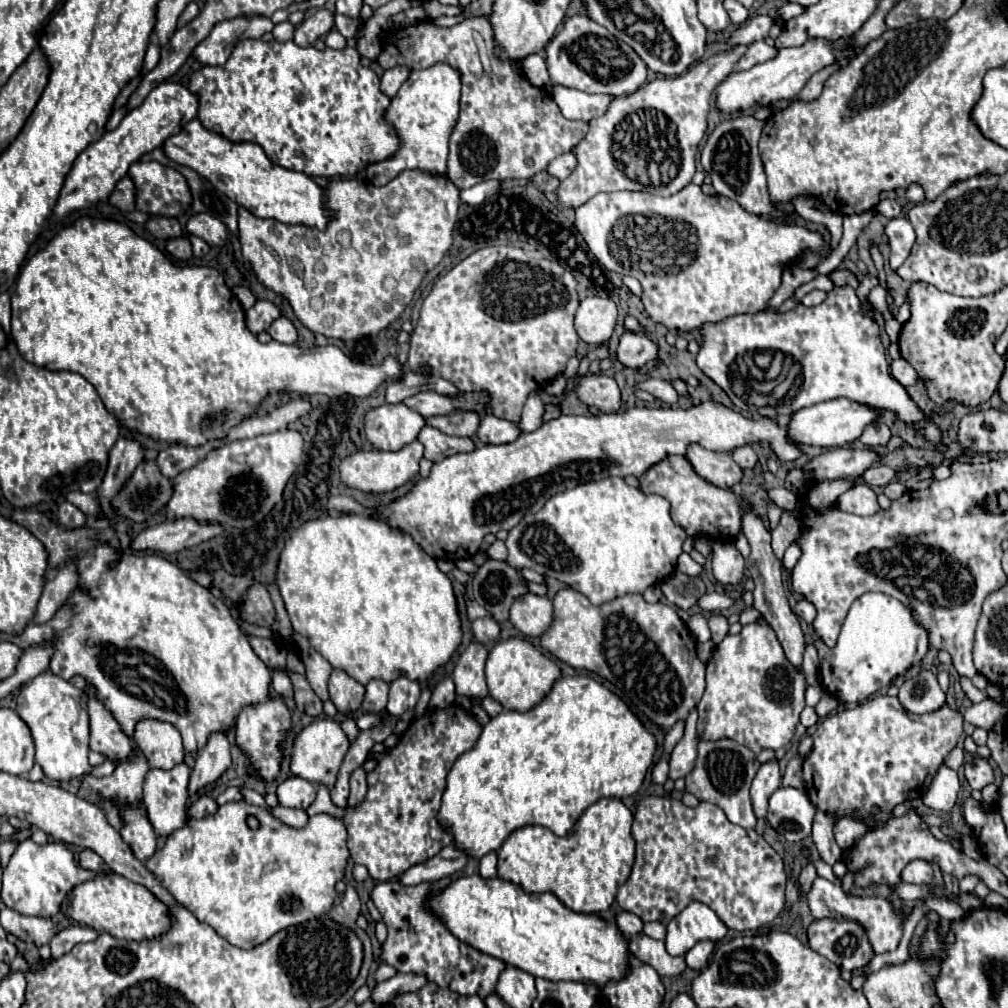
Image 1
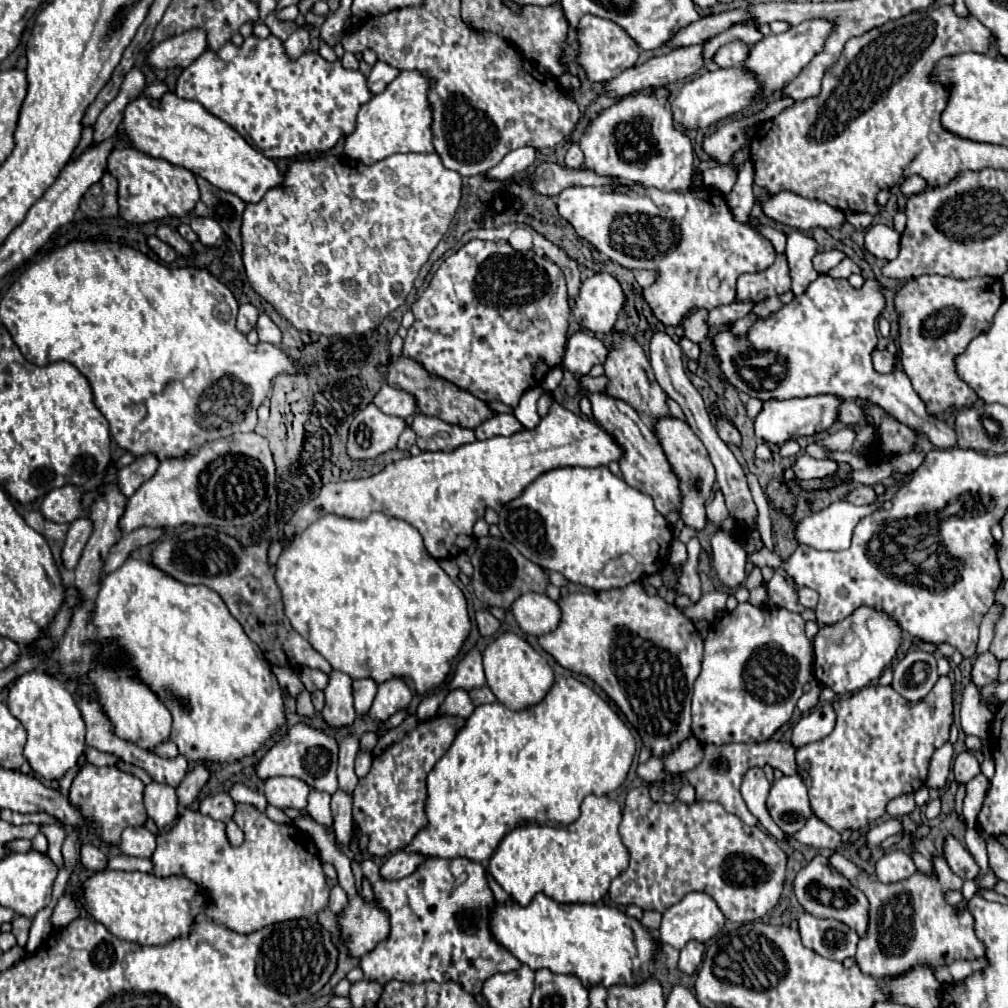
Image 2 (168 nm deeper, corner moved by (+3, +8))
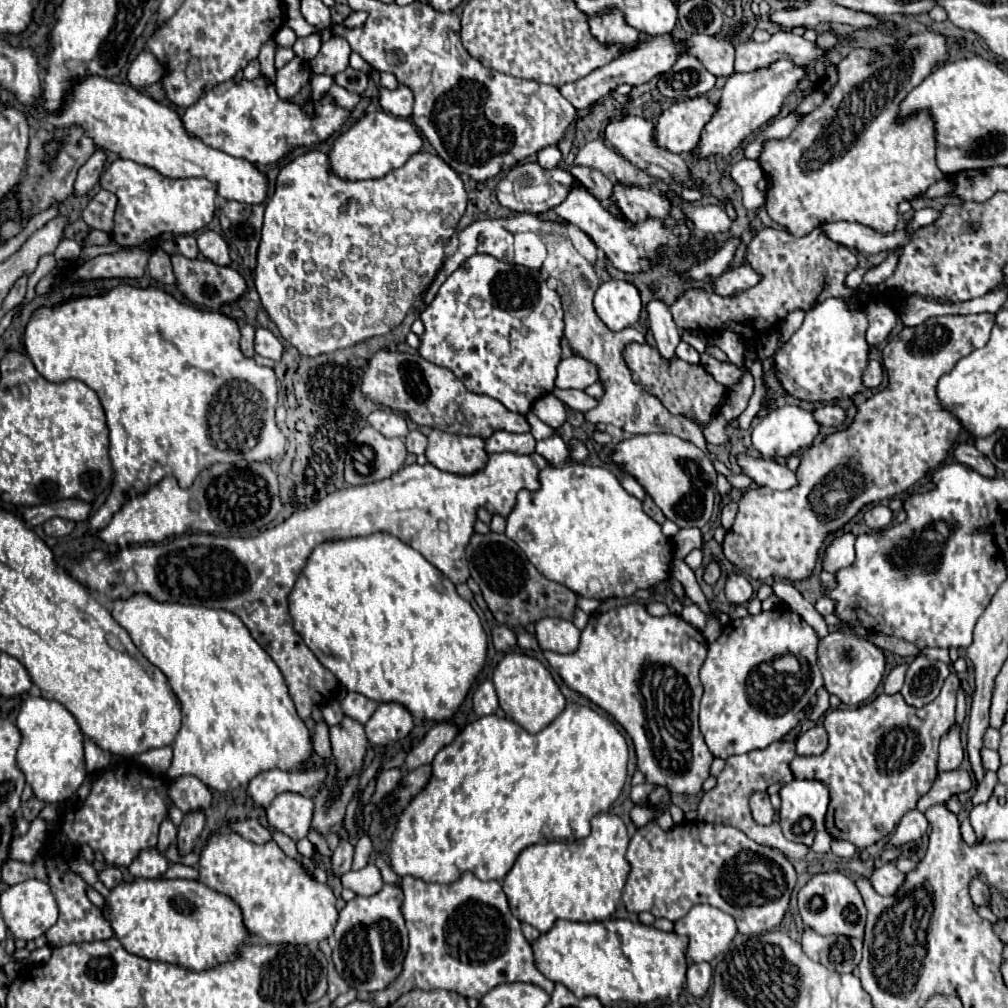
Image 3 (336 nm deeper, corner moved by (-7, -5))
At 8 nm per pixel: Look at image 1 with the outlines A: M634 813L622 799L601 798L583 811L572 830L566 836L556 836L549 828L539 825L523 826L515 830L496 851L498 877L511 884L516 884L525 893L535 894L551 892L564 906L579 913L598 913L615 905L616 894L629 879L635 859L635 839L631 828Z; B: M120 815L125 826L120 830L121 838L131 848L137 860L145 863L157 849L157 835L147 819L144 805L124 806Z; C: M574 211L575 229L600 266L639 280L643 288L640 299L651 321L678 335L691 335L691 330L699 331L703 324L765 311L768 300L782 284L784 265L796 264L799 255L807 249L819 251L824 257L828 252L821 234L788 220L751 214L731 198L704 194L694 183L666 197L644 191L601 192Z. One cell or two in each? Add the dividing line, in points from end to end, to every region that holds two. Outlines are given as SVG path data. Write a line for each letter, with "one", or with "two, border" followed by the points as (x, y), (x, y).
A: one
B: one
C: one

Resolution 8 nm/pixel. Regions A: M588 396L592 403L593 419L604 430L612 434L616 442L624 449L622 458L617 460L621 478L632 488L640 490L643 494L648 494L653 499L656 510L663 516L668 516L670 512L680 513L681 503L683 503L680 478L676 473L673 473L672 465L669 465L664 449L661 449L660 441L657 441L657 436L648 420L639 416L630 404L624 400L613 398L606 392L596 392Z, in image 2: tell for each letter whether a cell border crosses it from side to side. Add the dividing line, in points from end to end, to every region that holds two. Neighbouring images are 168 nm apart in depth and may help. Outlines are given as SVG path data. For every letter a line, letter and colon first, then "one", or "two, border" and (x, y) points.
A: one

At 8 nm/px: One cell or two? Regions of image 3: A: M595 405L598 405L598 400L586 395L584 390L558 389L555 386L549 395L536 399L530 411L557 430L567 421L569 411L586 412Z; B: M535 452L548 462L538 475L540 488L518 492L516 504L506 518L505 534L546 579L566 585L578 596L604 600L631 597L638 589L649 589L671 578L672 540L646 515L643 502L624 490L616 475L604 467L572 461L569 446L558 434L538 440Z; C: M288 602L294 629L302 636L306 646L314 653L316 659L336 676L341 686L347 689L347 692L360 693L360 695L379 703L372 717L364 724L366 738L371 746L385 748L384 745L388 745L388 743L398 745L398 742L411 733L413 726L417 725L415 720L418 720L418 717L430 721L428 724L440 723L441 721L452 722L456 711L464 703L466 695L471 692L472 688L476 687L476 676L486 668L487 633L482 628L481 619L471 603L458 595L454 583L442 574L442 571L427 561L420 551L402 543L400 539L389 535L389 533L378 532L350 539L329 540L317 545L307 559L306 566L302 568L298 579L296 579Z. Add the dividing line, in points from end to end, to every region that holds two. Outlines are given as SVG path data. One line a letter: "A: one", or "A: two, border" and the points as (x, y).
A: two, border (549, 395), (555, 396), (568, 411)
B: one
C: two, border (379, 703), (398, 702), (415, 719)

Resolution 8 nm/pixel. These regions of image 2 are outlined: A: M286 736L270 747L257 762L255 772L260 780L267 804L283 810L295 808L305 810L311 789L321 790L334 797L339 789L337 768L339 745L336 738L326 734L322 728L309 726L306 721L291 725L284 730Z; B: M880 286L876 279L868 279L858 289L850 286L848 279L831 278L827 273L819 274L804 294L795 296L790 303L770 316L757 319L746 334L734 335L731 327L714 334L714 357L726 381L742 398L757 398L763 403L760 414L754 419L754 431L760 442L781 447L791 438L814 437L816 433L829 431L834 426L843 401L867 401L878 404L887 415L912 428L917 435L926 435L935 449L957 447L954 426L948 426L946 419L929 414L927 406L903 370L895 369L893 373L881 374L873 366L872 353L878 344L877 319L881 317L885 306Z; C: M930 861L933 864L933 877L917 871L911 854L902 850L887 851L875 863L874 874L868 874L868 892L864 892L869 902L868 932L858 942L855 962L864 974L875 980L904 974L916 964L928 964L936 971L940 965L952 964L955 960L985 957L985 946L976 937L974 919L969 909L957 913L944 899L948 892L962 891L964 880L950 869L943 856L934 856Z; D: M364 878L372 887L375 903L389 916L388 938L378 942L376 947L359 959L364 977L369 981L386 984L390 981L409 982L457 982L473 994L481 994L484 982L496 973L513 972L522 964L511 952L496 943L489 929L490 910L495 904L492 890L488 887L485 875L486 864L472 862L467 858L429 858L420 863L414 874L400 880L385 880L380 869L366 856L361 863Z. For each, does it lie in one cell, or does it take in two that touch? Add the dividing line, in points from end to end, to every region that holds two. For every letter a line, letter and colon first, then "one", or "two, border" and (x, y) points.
A: two, border (265, 781), (273, 775), (290, 775), (299, 777), (311, 788)
B: two, border (842, 401), (838, 396), (825, 393), (788, 399), (769, 399), (763, 403)
C: two, border (916, 870), (910, 877), (887, 883), (880, 881), (874, 874)
D: one

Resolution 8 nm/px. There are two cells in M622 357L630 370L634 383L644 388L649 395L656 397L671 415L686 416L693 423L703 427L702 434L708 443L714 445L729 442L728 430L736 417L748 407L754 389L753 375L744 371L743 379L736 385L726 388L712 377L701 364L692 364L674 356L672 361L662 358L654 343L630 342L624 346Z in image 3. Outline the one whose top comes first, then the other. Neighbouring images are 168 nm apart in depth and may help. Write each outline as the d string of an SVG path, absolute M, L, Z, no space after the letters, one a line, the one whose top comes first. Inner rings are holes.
M630 342L624 346L622 357L630 370L634 383L644 388L649 395L656 397L671 415L686 416L693 423L705 427L721 400L727 394L727 388L712 377L701 364L692 364L674 356L672 361L662 358L654 343Z
M745 370L744 373L743 379L738 384L727 388L725 398L712 414L708 425L702 429L704 439L708 443L727 444L729 428L734 424L736 417L748 407L754 389L754 379L749 370Z

